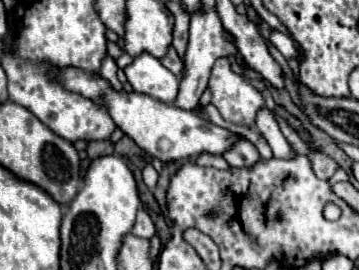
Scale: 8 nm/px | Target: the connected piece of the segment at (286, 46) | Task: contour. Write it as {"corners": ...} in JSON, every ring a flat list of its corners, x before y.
{"corners":[[272,29,272,31,270,31,270,43,276,45,276,49,278,49,286,59,290,59,290,57,298,59,298,53,296,53,296,49,294,49,294,43,292,43,292,39,290,39,288,35]]}

